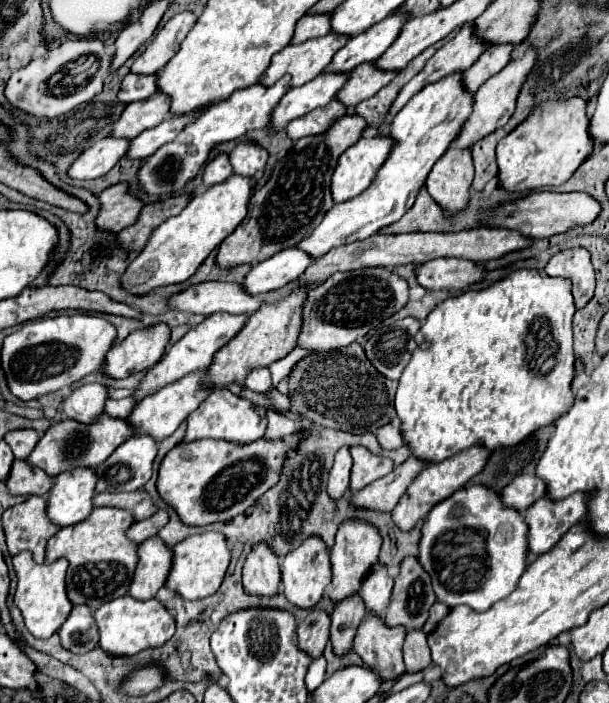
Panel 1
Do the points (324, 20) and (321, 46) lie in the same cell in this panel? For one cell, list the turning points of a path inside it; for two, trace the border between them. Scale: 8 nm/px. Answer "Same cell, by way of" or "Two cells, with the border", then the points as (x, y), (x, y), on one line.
Two cells, with the border (291, 44), (299, 45), (300, 43), (307, 41), (308, 39), (323, 37), (324, 35), (327, 35), (330, 32)

